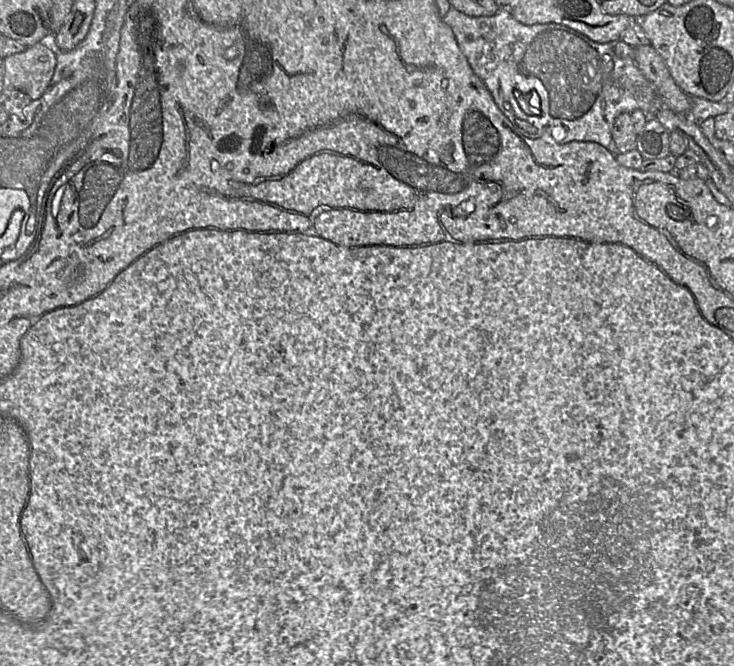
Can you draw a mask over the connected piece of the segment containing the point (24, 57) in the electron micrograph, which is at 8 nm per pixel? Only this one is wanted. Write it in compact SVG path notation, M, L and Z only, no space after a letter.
M49 41L38 42L3 60L5 88L20 90L35 100L51 84L57 65L57 50Z

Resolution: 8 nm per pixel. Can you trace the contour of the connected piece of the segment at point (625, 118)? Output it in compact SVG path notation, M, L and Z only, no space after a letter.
M641 110L620 114L613 124L612 139L619 153L636 150L637 136L643 130L647 116Z

